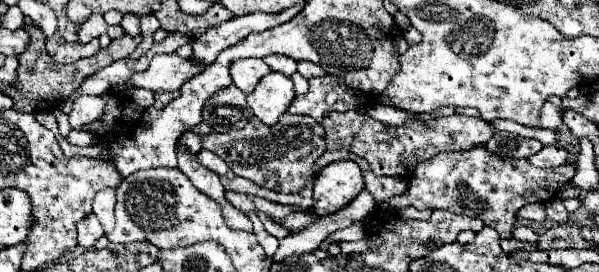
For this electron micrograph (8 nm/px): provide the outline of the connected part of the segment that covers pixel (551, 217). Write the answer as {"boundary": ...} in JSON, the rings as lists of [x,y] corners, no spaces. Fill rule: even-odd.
{"boundary":[[[556,197],[556,199],[552,199],[550,203],[546,203],[546,215],[548,215],[548,221],[558,223],[558,225],[566,223],[566,221],[568,221],[568,217],[570,217],[568,209],[562,205],[562,201],[560,201],[558,197]]]}

